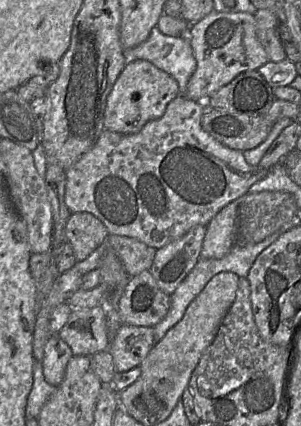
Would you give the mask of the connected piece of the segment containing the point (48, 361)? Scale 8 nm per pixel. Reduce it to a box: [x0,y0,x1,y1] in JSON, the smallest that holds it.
[42,334,73,387]

